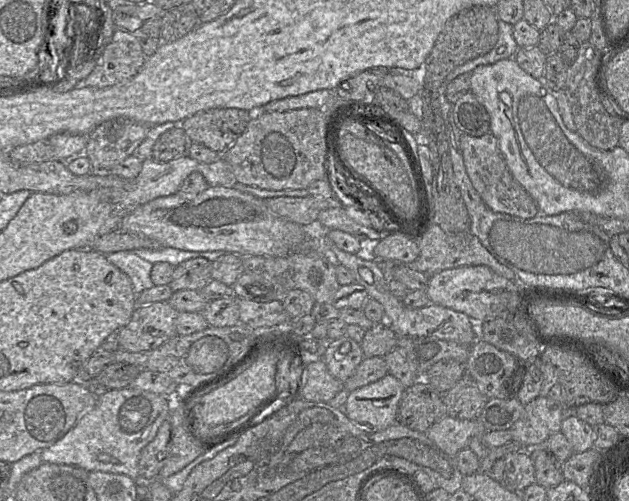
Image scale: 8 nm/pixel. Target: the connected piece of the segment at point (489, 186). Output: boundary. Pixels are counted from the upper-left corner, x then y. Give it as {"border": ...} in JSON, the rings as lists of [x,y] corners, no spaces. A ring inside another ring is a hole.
{"border":[[[491,132],[479,137],[462,133],[460,146],[467,174],[488,208],[494,212],[524,219],[538,215],[539,208],[536,202],[511,174],[499,149],[497,138]]]}

